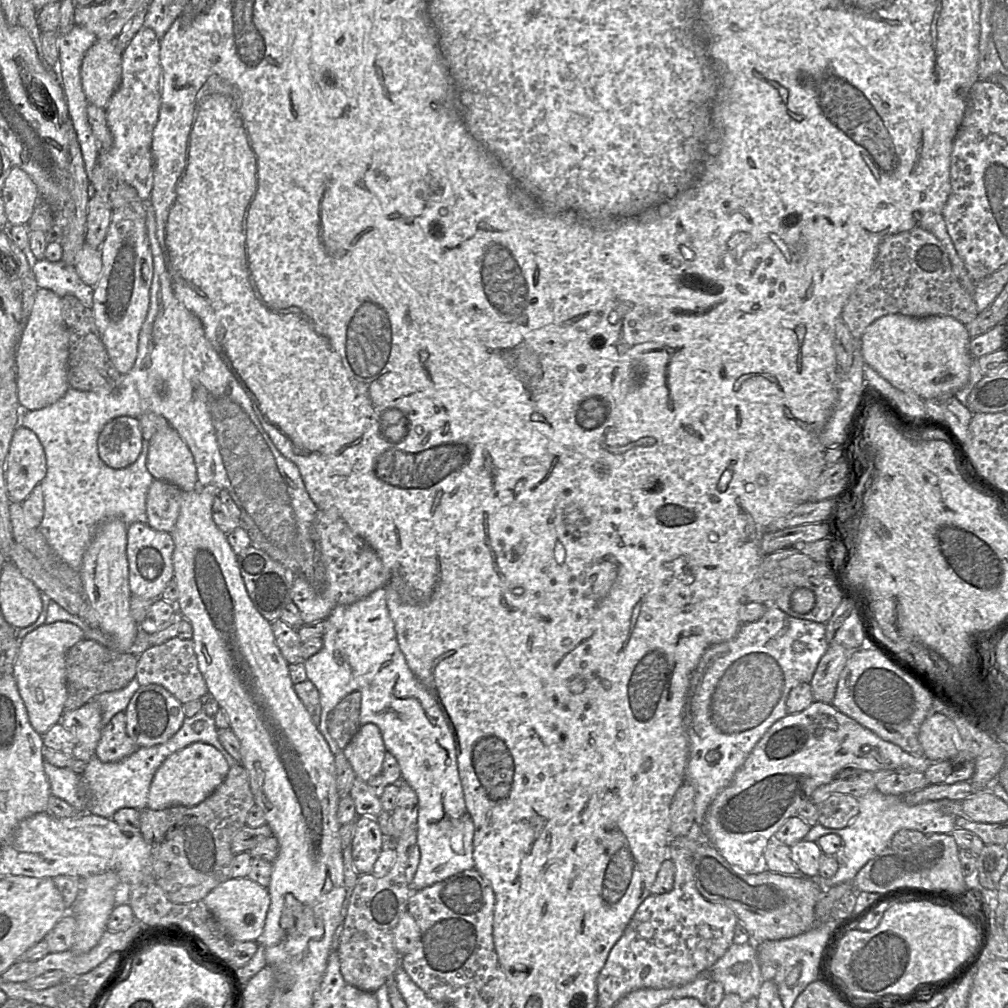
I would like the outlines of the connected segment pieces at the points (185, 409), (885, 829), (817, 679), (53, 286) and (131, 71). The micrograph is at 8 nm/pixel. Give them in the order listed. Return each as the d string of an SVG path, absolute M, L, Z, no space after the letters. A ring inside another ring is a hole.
M150 203L147 204L146 226L153 255L153 278L150 305L139 334L133 368L125 375L121 374L118 386L112 391L80 391L70 387L55 403L39 410L23 411L19 416L19 425L36 434L46 456L47 473L41 482L44 514L38 529L53 551L72 569L79 570L88 545L104 521L119 518L127 525L148 522L146 497L154 480L147 470L150 441L143 439L141 453L133 464L113 469L99 457L98 437L103 427L114 418L129 416L138 419L151 412L163 416L189 447L196 465L198 486L226 489L230 493L241 512L241 526L248 533L251 546L266 552L294 577L300 576L319 589L325 571L312 535L317 507L305 489L299 469L275 447L263 429L251 399L206 338L201 322L177 299L157 239L156 216Z
M877 789L856 799L859 803L859 813L848 826L841 829L835 829L826 828L817 823L810 828L804 838L806 841L817 842L823 835L836 834L842 838L843 846L846 848L847 862L846 864L839 866L837 872L831 878L825 879L819 875L808 877L813 880L821 890L828 889L844 882L852 882L859 870L870 859L879 855L883 850L890 846L892 837L901 829L917 830L925 835L930 835L934 833L951 834L955 828L956 816L944 814L941 811L943 805L950 803L949 799L908 805L904 802L902 796L885 795Z
M831 645L820 659L810 682L815 701L832 703L839 676L851 655L858 649Z
M47 259L37 260L32 267L39 288L48 289L61 298L72 295L87 306L92 307L94 288L87 285L78 276L75 266L65 262L50 262Z
M142 27L122 52L122 79L119 88L105 108L107 125L113 137L113 144L108 149L100 148L98 163L121 180L135 188L138 197L149 201L154 184L154 160L152 155L153 131L159 118L161 103L161 65L160 40L155 32Z

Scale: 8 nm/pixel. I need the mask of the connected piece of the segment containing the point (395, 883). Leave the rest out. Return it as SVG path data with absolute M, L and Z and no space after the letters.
M416 823L415 828L410 829L393 844L396 858L385 876L377 877L372 873L360 875L348 902L337 947L340 972L347 984L366 992L373 993L387 984L400 967L401 956L394 946L394 929L401 915L407 911L412 893L405 872L409 854L417 845L417 833Z

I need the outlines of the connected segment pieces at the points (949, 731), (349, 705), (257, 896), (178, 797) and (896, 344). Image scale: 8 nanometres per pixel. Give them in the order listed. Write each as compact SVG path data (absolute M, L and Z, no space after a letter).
M940 712L931 713L922 723L918 739L924 756L932 762L957 755L957 733L954 723Z
M360 693L346 695L327 715L327 728L342 751L361 726L359 723Z
M248 877L230 878L214 888L202 900L232 942L258 941L270 906L268 888Z
M195 742L170 755L158 768L150 785L147 807L163 810L171 806L192 807L208 798L225 780L230 766L210 744Z
M885 315L864 331L861 351L864 361L895 388L913 392L922 399L955 395L969 378L971 337L960 321L950 316L916 318Z

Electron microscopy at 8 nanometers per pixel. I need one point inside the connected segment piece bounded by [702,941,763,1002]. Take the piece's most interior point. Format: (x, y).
(738, 971)

